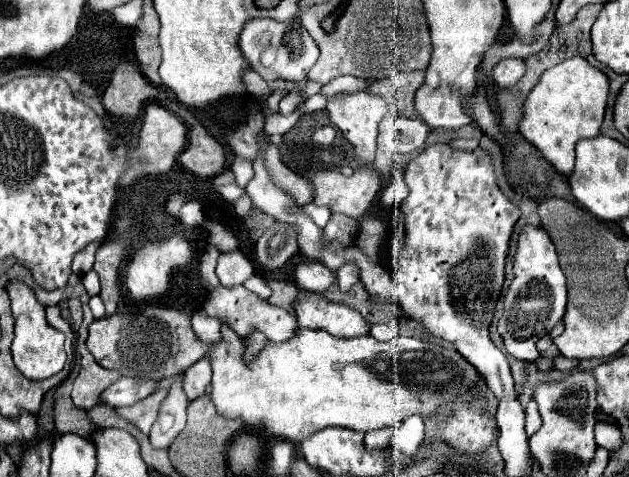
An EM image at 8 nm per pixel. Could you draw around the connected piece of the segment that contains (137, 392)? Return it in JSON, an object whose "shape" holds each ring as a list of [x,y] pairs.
{"shape":[[[122,377],[118,383],[110,385],[104,393],[102,393],[102,403],[106,405],[114,405],[114,407],[124,407],[124,405],[132,405],[144,397],[148,397],[150,393],[156,391],[160,381],[152,381],[152,379],[142,379],[142,377]]]}

